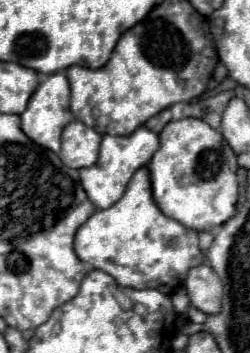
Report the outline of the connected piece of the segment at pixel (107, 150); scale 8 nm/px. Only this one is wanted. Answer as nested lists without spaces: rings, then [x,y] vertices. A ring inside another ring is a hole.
[[[140,126],[130,136],[104,136],[102,144],[100,144],[98,162],[94,166],[90,166],[90,168],[80,170],[80,182],[82,182],[90,202],[98,210],[104,210],[104,208],[116,204],[122,198],[128,180],[134,176],[136,170],[150,164],[152,154],[158,150],[159,146],[159,135],[154,134],[152,130],[148,130],[146,126]]]

